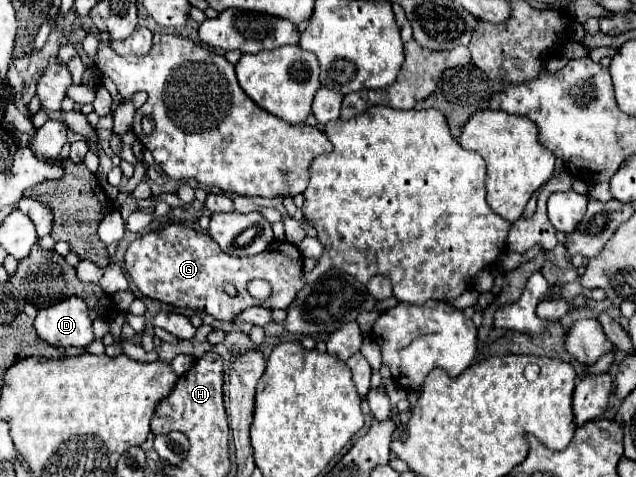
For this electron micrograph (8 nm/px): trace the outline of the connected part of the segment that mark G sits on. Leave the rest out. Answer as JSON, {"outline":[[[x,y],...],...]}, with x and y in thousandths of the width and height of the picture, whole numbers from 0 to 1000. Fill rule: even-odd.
{"outline":[[[267,470],[255,482],[239,482],[211,503],[198,524],[198,566],[226,621],[270,637],[277,646],[321,654],[349,675],[365,675],[374,654],[393,642],[453,646],[465,616],[481,600],[475,583],[475,532],[456,507],[428,507],[412,532],[371,541],[352,532],[327,491],[277,470]],[[399,583],[409,583],[428,600],[425,625],[409,633],[390,616],[384,587],[390,600],[390,591]],[[358,591],[374,608],[384,608],[384,616],[374,616],[368,625],[358,621],[352,612],[352,595]]]}

